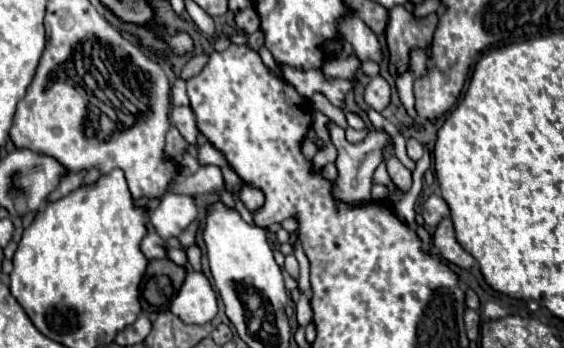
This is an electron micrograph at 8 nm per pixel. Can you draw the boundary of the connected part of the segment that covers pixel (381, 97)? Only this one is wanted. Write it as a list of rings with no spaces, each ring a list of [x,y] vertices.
[[[382,76],[372,78],[366,86],[364,100],[370,108],[374,108],[376,112],[382,112],[390,104],[390,84]]]

